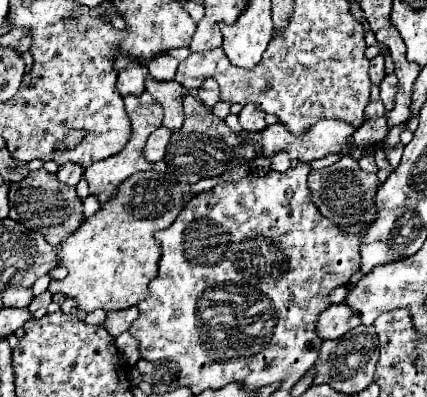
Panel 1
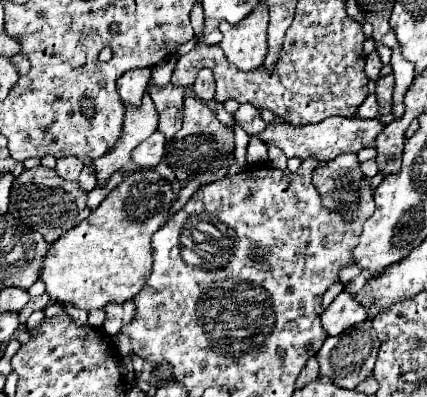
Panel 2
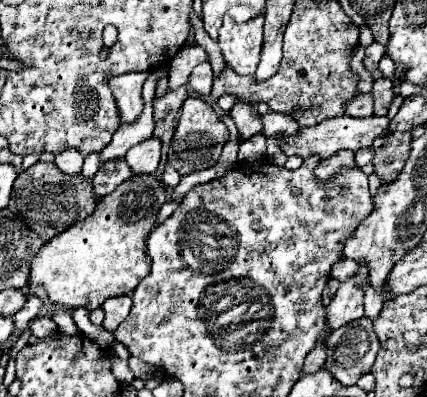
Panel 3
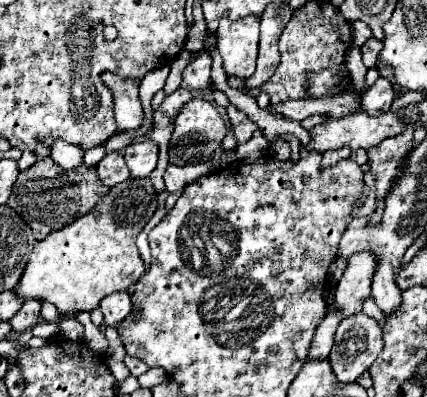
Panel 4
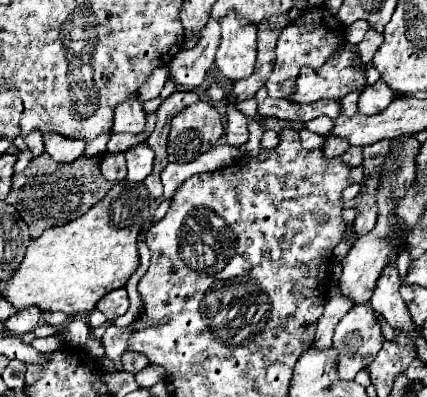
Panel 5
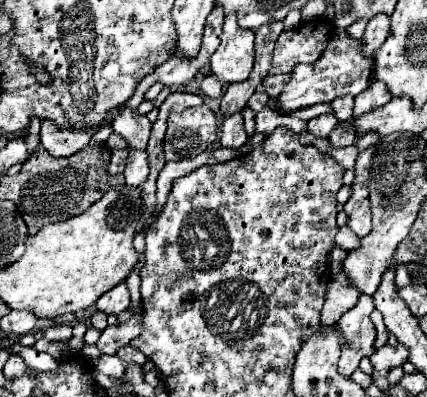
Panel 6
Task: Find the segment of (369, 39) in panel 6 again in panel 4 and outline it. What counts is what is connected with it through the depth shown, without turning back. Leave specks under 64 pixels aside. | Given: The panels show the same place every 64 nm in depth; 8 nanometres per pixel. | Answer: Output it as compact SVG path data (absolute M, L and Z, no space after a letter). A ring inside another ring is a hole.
M370 38L364 46L362 46L362 58L366 68L374 68L378 62L378 54L382 50L382 42L378 42L376 38Z

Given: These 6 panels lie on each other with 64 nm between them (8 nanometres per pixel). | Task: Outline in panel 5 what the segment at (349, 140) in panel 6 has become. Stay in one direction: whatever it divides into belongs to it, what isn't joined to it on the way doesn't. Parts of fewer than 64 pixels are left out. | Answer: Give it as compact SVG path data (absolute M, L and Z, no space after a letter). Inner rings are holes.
M330 136L322 150L324 150L324 156L326 156L326 158L336 158L336 156L344 154L348 148L350 148L348 142L344 142L344 140L338 138L338 136Z

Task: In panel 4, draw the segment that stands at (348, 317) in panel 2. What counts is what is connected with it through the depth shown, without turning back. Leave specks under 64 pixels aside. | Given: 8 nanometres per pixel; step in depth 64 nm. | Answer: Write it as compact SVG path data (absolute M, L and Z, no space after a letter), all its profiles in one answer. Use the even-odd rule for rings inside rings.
M360 252L348 258L348 268L334 292L334 304L344 312L344 318L362 310L362 302L370 296L374 268L376 258L372 252Z

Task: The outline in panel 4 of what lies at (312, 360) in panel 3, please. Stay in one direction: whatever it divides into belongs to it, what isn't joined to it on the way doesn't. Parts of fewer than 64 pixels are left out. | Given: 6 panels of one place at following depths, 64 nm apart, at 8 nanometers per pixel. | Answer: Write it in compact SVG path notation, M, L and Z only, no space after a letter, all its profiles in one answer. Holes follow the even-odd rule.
M330 304L326 318L322 320L322 324L318 326L318 330L314 334L314 342L312 342L312 348L308 352L310 360L312 358L316 358L316 360L328 358L330 348L334 344L334 332L336 332L336 326L340 324L340 320L342 320L342 314L338 310L334 310L334 306Z

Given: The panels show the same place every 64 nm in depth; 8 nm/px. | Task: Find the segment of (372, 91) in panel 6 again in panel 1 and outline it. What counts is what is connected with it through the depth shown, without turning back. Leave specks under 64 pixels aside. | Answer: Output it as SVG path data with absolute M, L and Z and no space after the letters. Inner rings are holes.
M388 74L382 84L380 84L380 100L384 102L386 110L394 108L394 100L396 100L396 92L398 92L398 80L396 74Z

